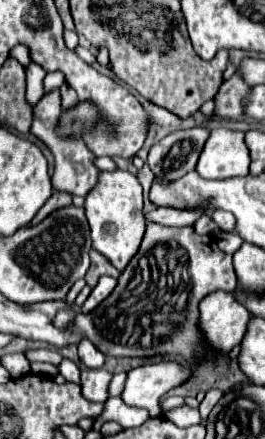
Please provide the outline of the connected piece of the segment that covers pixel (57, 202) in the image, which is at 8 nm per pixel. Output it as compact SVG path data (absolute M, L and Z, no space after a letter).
M54 192L54 196L42 206L42 210L38 210L38 214L32 218L32 222L28 226L36 226L40 224L46 216L50 216L54 210L60 210L60 208L66 208L72 204L72 196L70 194L62 194L62 192Z

